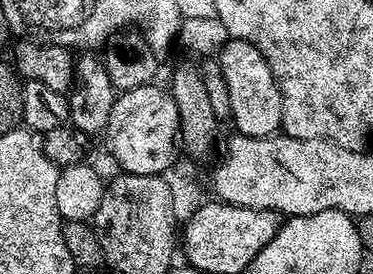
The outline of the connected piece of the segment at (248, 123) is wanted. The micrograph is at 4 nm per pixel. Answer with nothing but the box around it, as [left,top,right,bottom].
[217,37,284,137]

